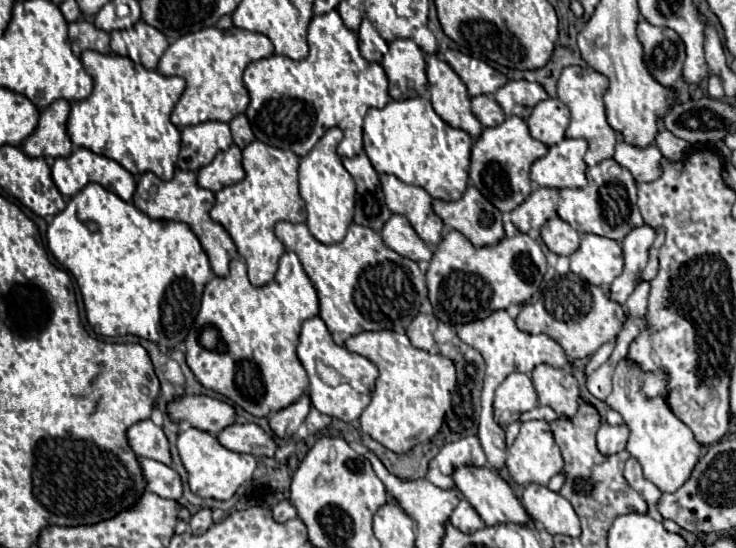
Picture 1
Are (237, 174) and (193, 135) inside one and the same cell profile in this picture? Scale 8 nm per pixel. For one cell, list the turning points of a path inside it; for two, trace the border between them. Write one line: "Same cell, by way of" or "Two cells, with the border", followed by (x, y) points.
Two cells, with the border (197, 173), (200, 168), (210, 164), (218, 152), (228, 150), (233, 143)

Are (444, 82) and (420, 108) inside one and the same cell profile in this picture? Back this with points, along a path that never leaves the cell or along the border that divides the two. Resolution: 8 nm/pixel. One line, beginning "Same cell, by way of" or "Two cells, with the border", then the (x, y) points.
Two cells, with the border (427, 95), (431, 100), (434, 110), (437, 111), (438, 116), (444, 122), (449, 123), (454, 128), (465, 130), (475, 141)

